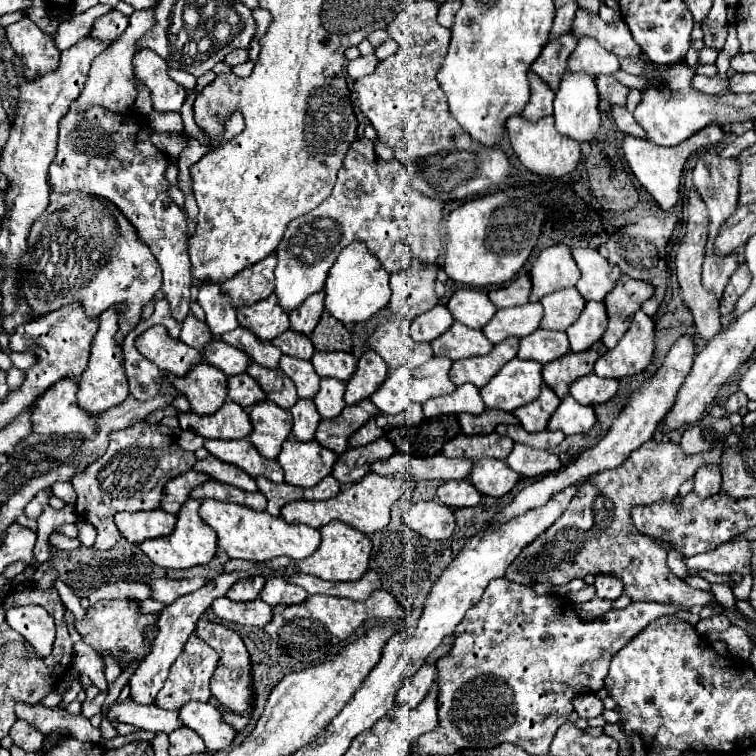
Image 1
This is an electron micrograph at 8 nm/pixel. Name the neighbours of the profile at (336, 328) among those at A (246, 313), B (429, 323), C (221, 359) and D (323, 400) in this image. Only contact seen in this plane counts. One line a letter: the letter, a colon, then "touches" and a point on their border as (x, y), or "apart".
A: apart
B: apart
C: apart
D: apart

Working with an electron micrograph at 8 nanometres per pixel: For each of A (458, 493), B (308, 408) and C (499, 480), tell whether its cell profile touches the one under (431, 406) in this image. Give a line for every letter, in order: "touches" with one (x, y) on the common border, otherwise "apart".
A: apart
B: apart
C: apart

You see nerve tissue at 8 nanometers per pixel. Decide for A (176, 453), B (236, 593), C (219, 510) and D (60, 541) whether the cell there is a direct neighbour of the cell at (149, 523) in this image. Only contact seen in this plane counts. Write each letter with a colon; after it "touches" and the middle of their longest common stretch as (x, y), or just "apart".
A: touches (129, 511)
B: apart
C: apart
D: apart

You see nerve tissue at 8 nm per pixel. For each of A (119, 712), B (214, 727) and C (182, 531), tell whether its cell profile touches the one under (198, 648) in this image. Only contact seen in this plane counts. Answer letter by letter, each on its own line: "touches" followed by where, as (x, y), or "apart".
A: touches (164, 708)
B: touches (192, 700)
C: apart

